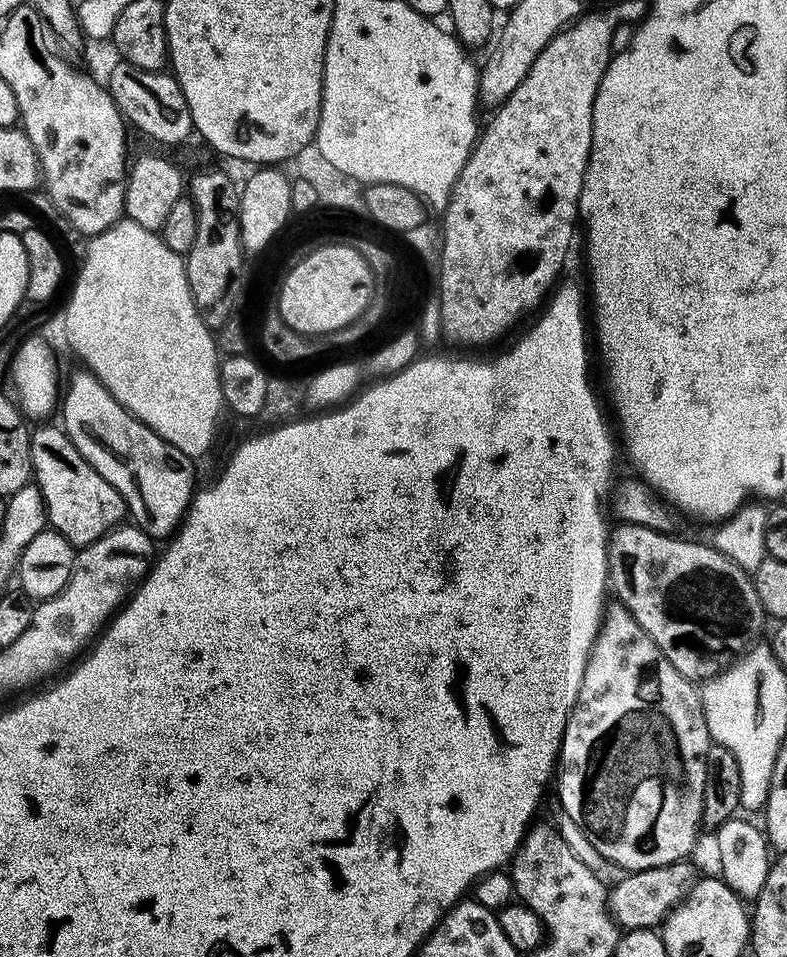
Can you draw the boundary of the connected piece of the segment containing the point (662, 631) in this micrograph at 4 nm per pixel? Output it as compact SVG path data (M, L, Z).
M617 523L611 529L608 538L608 579L614 596L616 592L615 599L619 603L625 604L628 612L634 614L638 626L642 626L642 630L646 630L646 634L650 634L650 638L654 638L658 650L662 650L662 654L666 654L666 658L670 658L674 670L678 670L678 674L682 674L685 680L703 682L712 679L719 672L730 667L735 660L740 659L749 648L753 647L761 639L760 631L764 628L766 617L762 602L758 599L758 590L754 590L754 582L749 572L742 570L742 566L738 566L730 558L726 558L726 554L722 554L719 550L713 548L711 543L695 544L692 540L679 540L676 536L678 535L656 532L654 529L642 525Z

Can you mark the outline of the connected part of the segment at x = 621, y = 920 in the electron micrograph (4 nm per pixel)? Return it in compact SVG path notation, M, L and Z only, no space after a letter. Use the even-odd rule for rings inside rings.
M688 862L667 864L641 872L621 875L621 880L608 890L608 913L621 929L651 928L663 925L672 909L677 908L698 879L698 873Z

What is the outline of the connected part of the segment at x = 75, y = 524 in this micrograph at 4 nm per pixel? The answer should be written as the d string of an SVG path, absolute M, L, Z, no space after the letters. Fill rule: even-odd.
M44 422L31 429L30 458L32 459L32 474L34 483L40 488L47 512L47 523L55 531L60 532L72 543L73 548L79 550L102 538L110 529L116 527L125 519L126 509L122 494L102 478L78 454L78 450L70 442L63 427Z

